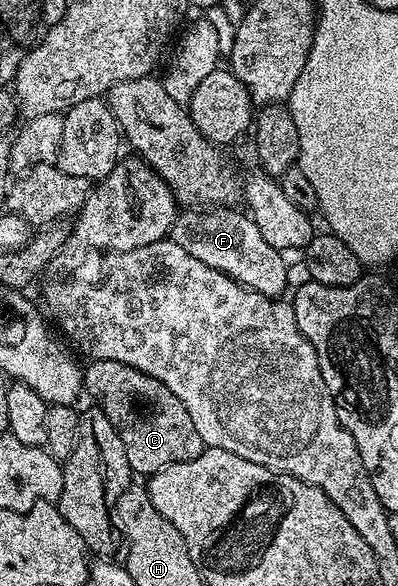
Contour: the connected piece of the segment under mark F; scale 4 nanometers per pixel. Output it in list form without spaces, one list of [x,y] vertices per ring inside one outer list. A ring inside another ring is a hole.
[[[229,206],[182,211],[172,226],[171,238],[183,246],[191,258],[199,258],[199,262],[227,274],[244,288],[270,298],[280,297],[289,280],[289,268],[284,260],[286,257],[262,237],[249,214],[233,211],[237,210]]]

